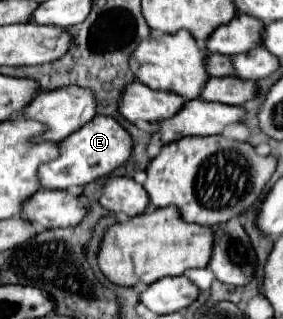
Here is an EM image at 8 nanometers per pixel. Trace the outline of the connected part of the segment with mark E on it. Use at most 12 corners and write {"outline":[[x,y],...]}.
{"outline":[[95,116],[41,164],[41,188],[109,176],[131,154],[129,134]]}

